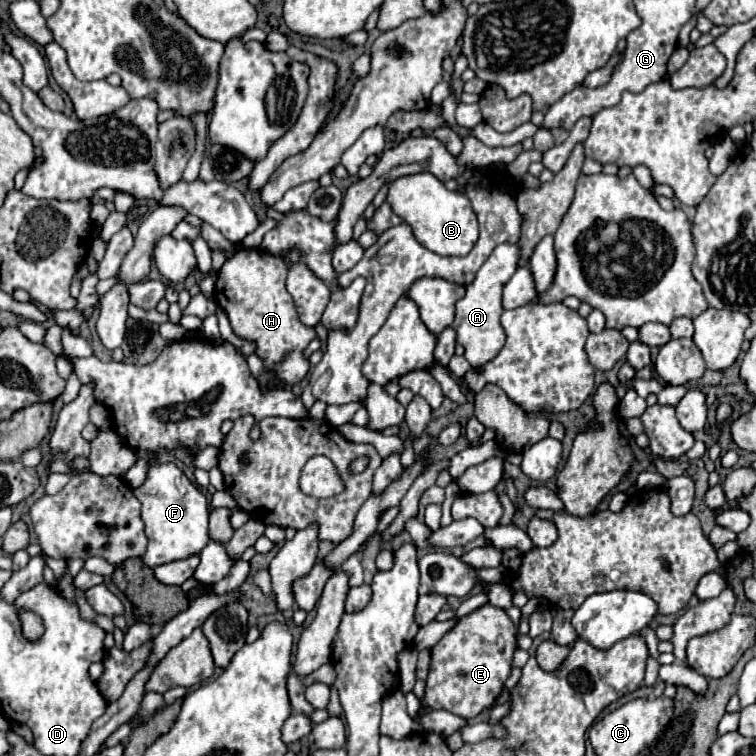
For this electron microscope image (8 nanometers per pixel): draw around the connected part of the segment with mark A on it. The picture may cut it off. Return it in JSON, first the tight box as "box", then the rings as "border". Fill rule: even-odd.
{"box":[453,244,519,366],"border":[[[499,244],[485,264],[479,268],[475,280],[467,286],[467,294],[455,306],[455,322],[453,328],[457,332],[457,342],[465,348],[465,358],[471,366],[483,366],[485,362],[493,360],[501,346],[505,344],[505,332],[501,330],[499,316],[503,312],[501,306],[501,290],[505,282],[517,270],[519,250],[517,244]]]}

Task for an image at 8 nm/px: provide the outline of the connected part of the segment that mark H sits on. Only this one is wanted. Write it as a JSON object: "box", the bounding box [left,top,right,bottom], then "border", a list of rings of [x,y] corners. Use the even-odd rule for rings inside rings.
{"box":[215,248,315,386],"border":[[[239,248],[217,272],[215,300],[227,312],[235,334],[257,342],[255,354],[263,358],[265,370],[277,372],[285,386],[291,386],[309,372],[303,350],[315,338],[315,330],[299,322],[293,298],[285,290],[285,278],[287,266],[281,258],[273,258],[261,248]]]}

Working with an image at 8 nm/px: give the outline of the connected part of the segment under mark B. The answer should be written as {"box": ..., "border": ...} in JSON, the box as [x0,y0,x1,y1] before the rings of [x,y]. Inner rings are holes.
{"box":[387,172,479,256],"border":[[[429,172],[397,178],[389,184],[387,204],[413,228],[415,238],[429,250],[441,256],[465,256],[471,252],[479,238],[477,216],[471,210],[471,202],[463,192],[451,192],[441,180]]]}

